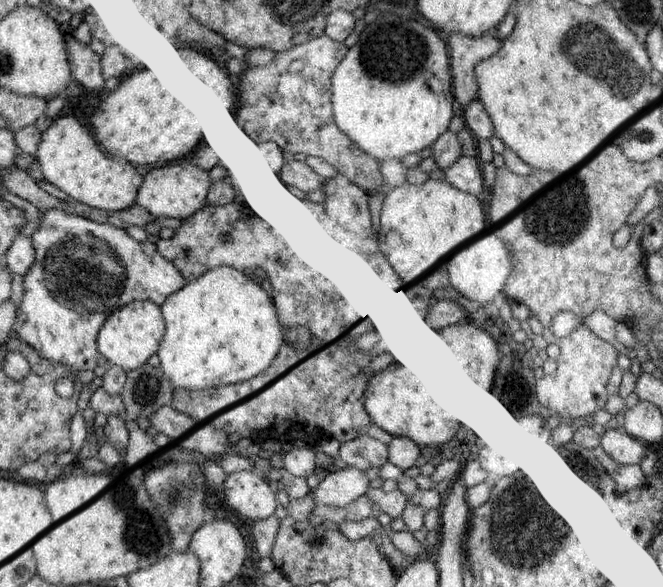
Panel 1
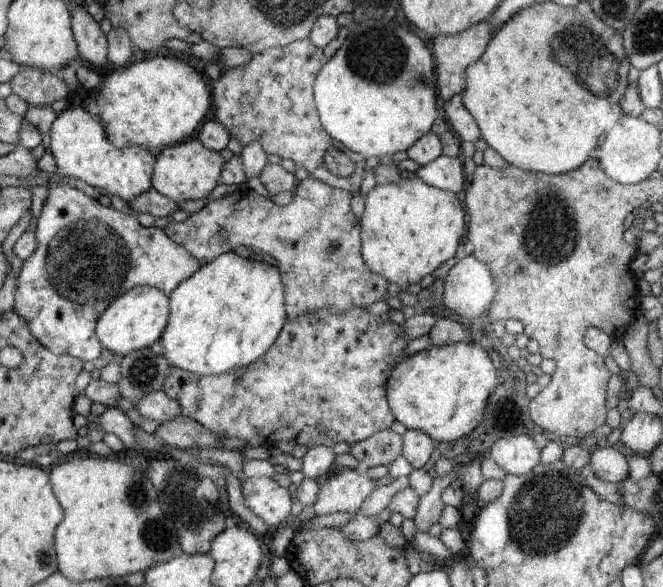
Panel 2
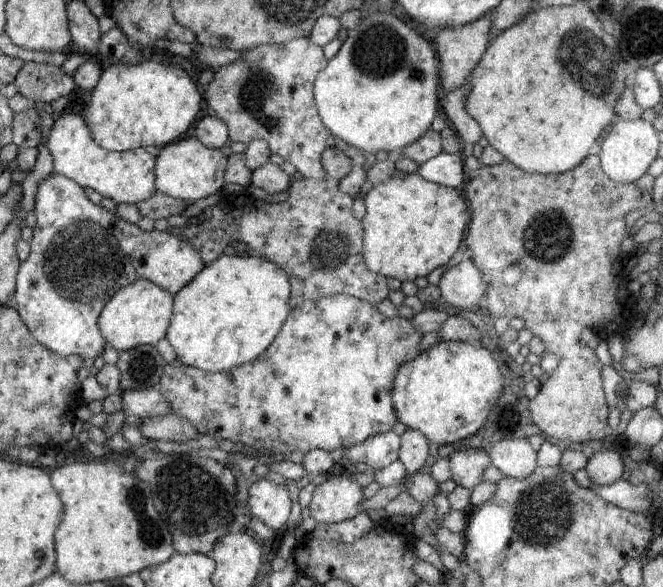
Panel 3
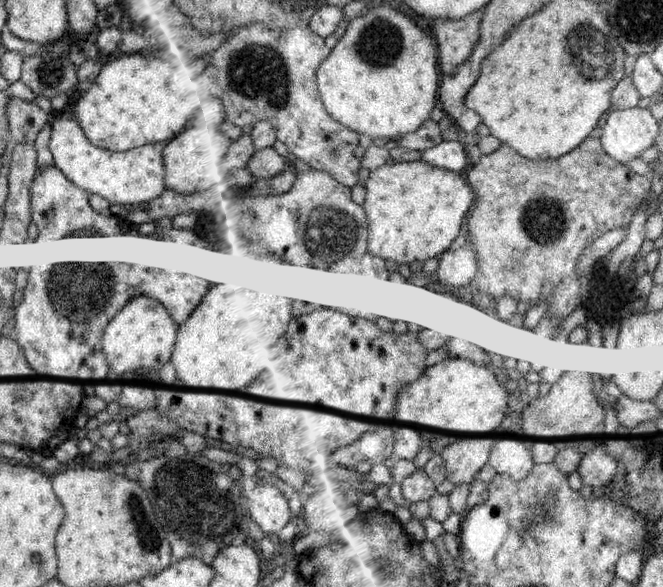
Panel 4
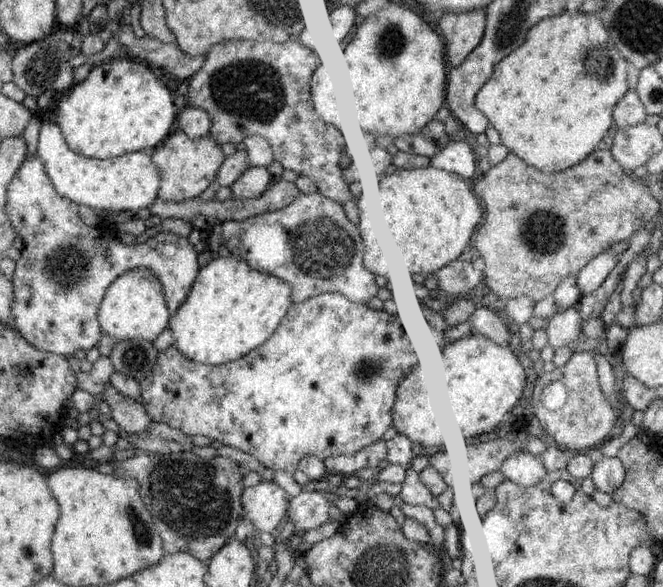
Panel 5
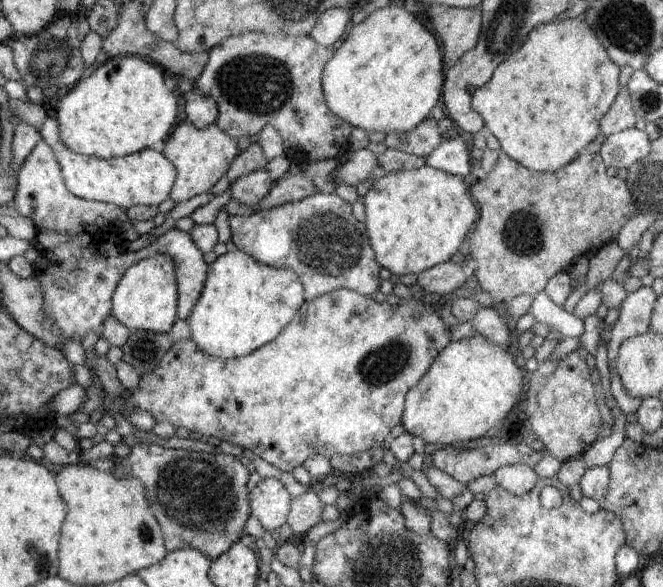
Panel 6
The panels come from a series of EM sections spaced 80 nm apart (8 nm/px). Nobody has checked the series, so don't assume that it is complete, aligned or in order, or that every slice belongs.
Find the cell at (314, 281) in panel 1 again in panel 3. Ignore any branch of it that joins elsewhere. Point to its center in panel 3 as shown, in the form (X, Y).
(313, 236)

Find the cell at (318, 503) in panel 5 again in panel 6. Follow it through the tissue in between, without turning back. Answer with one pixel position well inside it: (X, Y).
(307, 510)

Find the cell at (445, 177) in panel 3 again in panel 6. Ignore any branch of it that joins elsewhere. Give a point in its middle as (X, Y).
(452, 156)

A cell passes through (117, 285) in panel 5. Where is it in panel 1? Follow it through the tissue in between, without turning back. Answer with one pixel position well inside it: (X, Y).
(134, 333)

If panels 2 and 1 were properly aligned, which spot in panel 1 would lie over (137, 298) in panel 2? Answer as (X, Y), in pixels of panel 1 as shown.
(134, 309)

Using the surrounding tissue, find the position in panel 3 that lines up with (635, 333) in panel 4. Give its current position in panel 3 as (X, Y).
(635, 339)

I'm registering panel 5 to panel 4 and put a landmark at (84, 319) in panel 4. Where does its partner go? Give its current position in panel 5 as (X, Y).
(73, 298)

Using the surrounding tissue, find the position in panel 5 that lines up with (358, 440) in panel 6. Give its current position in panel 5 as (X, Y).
(351, 442)

